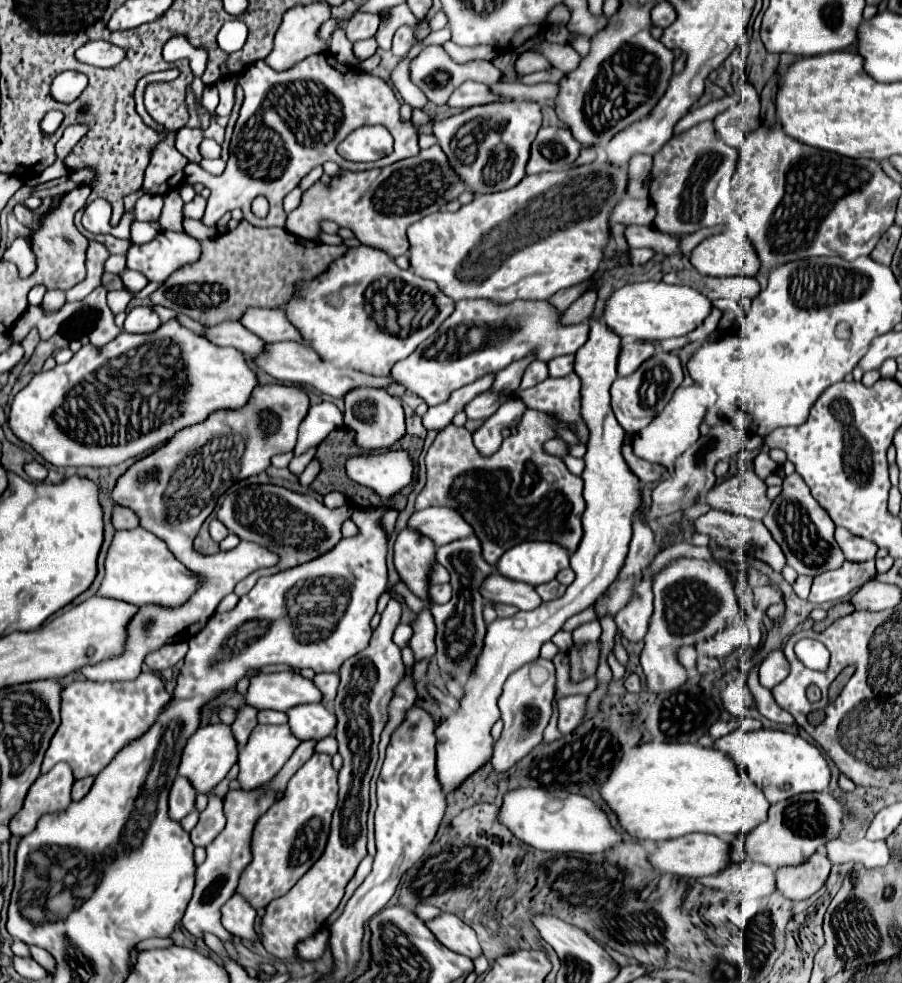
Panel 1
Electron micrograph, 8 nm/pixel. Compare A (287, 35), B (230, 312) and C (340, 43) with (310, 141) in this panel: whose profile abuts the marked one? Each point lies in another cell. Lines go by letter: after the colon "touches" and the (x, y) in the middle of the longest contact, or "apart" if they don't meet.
A: touches (294, 65)
B: touches (262, 226)
C: touches (342, 63)

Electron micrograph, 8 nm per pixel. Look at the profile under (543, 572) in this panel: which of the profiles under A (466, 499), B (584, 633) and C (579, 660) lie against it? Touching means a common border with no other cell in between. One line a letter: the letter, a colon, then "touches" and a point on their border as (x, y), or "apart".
A: touches (534, 541)
B: apart
C: apart

